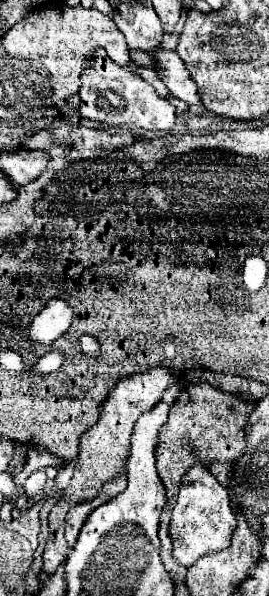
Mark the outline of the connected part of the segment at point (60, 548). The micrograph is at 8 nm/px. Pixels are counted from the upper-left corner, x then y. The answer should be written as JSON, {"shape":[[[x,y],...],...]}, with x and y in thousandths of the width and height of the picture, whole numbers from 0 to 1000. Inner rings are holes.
{"shape":[[[569,616],[539,626],[502,626],[487,633],[450,636],[428,653],[398,663],[398,669],[375,680],[368,703],[346,716],[331,716],[301,733],[294,733],[294,773],[279,780],[279,794],[234,824],[234,834],[212,841],[204,854],[182,861],[182,901],[160,921],[160,958],[175,965],[204,961],[204,955],[249,938],[249,908],[234,901],[242,888],[242,861],[286,847],[286,841],[331,841],[361,834],[361,827],[383,820],[383,814],[420,800],[450,800],[472,794],[472,773],[480,773],[480,753],[487,753],[487,730],[509,703],[539,693],[561,690],[599,669],[606,659],[665,646],[673,633],[651,629],[643,619],[628,616]]]}

